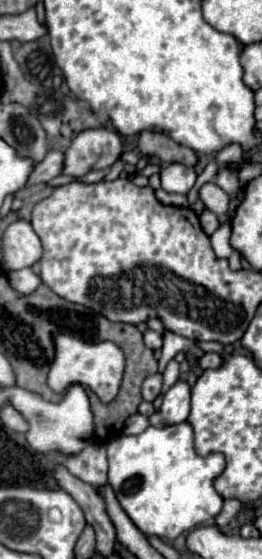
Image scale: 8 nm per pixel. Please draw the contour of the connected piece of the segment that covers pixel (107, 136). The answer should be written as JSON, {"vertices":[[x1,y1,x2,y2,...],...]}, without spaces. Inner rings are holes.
{"vertices":[[108,128,84,130,80,132,68,150,64,152,66,164,62,166,62,174,80,178,90,170,110,168,122,154,122,140,118,132]]}

